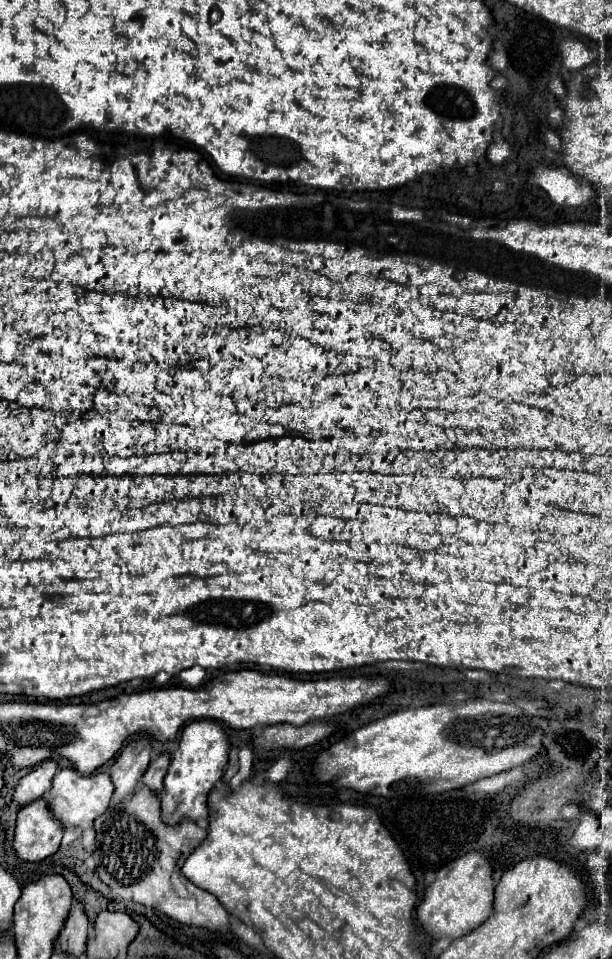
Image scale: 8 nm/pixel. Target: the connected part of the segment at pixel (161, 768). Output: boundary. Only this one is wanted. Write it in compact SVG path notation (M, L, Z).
M160 754L158 760L154 760L154 762L148 766L146 774L142 776L142 784L148 786L148 790L150 790L152 794L160 794L160 792L164 790L162 780L164 780L164 776L166 776L168 764L170 764L170 758L168 758L166 754Z

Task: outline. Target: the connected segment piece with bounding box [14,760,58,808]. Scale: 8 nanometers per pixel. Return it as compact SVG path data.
M54 760L42 762L36 768L32 768L14 790L14 800L18 802L18 806L22 808L22 806L42 798L50 790L52 778L56 772L58 772L58 764Z

